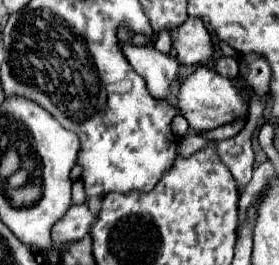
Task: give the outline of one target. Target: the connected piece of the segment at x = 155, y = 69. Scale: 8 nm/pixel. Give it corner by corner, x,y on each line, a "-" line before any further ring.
125,42
121,50
129,64
135,68
135,72
145,78
151,96
165,98
171,82
177,76
180,65
177,56
163,54
153,46
133,46
129,42

